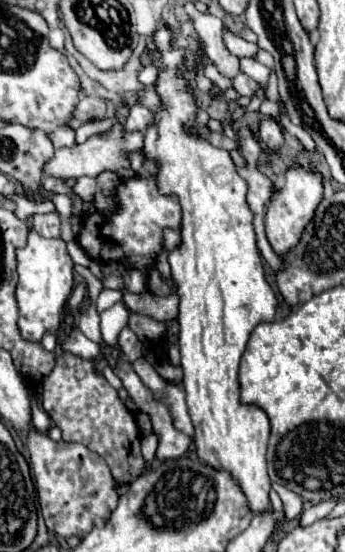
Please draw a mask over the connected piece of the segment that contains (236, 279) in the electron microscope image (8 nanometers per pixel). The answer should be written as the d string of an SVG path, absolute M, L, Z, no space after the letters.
M163 27L155 33L155 45L157 45L157 63L161 69L155 91L161 97L165 109L155 115L155 125L147 129L143 149L147 153L147 159L157 159L161 163L161 169L157 173L161 193L177 195L183 209L183 225L181 225L183 245L179 245L175 251L169 253L169 265L171 265L173 281L177 285L177 295L181 297L179 317L177 317L179 349L181 349L181 367L185 371L183 389L187 395L187 409L195 425L197 457L201 463L209 463L209 467L217 471L229 471L233 475L233 481L245 493L249 509L253 513L265 513L271 509L269 503L271 481L265 463L269 419L259 407L239 403L237 373L239 373L241 355L245 351L253 327L257 327L263 321L275 319L277 299L263 275L261 255L253 231L253 211L245 201L247 181L237 173L235 165L231 167L229 151L217 149L211 143L197 139L185 131L185 127L195 119L195 107L197 107L193 99L193 91L187 87L187 81L183 81L177 75L177 67L185 61L185 49L171 43L169 27Z

